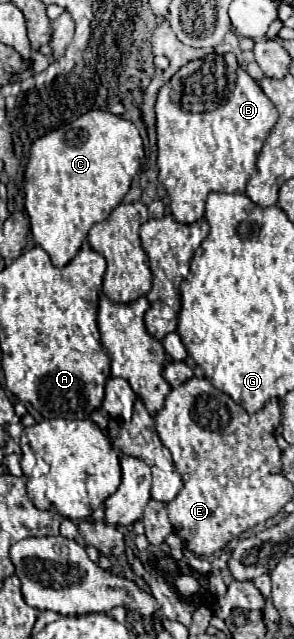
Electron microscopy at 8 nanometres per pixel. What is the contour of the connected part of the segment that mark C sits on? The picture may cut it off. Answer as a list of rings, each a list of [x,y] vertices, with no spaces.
[[[93,109],[75,119],[73,123],[49,135],[37,139],[31,147],[29,163],[25,167],[25,211],[31,219],[31,233],[37,245],[41,245],[55,267],[67,265],[75,253],[81,249],[89,229],[107,219],[111,211],[123,201],[125,193],[131,187],[133,177],[141,171],[141,161],[145,159],[143,141],[137,127],[109,111]]]

